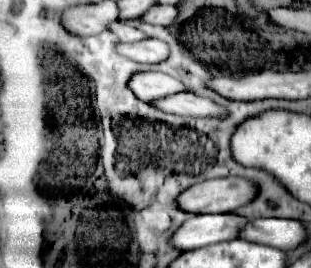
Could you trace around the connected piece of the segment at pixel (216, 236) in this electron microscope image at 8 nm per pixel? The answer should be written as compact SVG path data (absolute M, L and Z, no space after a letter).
M235 213L193 215L171 235L171 245L179 251L191 251L219 241L235 239L247 221Z

